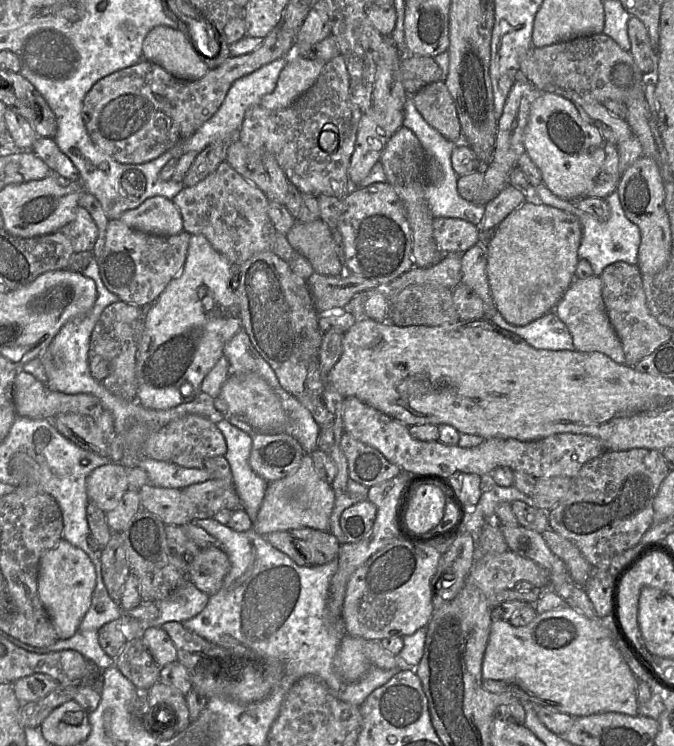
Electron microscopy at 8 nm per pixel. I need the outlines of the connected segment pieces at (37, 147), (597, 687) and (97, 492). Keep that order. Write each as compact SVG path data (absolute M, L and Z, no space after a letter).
M37 137L31 151L42 159L56 176L80 181L80 174L71 159L64 154L52 137Z
M569 606L537 614L533 621L524 627L514 627L508 621L493 620L483 658L481 679L482 686L486 691L494 694L508 692L513 694L515 698L521 702L528 701L533 704L539 704L543 707L567 714L573 718L608 712L620 713L628 716L639 715L637 702L638 680L616 647L612 632L607 627L602 627Z
M116 463L100 466L87 477L86 487L89 501L107 513L128 490L127 469Z

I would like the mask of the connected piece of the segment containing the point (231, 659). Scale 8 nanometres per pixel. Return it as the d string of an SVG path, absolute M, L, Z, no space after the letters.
M166 622L161 628L172 639L177 649L177 661L186 668L192 687L207 699L221 697L241 704L259 702L273 692L285 675L282 662L257 655L235 655L186 629L180 622Z

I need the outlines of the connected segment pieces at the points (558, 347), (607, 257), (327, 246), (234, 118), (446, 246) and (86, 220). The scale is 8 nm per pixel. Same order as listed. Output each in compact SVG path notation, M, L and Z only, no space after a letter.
M498 311L493 314L490 320L498 327L522 338L535 349L551 351L575 350L568 328L555 312L549 312L525 326L509 324Z
M544 185L533 188L533 190L531 192L533 194L532 199L565 211L579 219L582 227L582 238L578 249L578 258L587 260L590 263L594 276L600 276L605 267L615 262L626 262L631 265L638 264L638 252L641 243L640 229L626 217L617 190L606 198L611 214L609 219L604 222L598 221L580 210L574 201L567 201L557 197Z
M320 218L307 223L296 220L286 238L291 247L310 262L316 273L340 276L346 271L335 252L332 230Z
M281 58L241 77L235 85L230 87L224 102L214 116L205 122L191 137L175 145L177 159L188 151L200 153L214 141L239 141L239 131L246 111L250 107L260 106L262 97L275 89L280 72L285 67L286 63L287 58Z
M443 217L434 218L433 236L443 255L464 253L484 239L478 226L462 219Z
M78 206L76 217L60 230L71 242L74 253L92 251L97 236L98 228L90 213Z

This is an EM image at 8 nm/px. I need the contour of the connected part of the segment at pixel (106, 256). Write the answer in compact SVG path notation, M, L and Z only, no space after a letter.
M120 219L109 220L104 250L98 259L105 287L124 302L150 307L168 283L181 272L190 237L191 234L185 231L172 236L148 234L127 226Z

